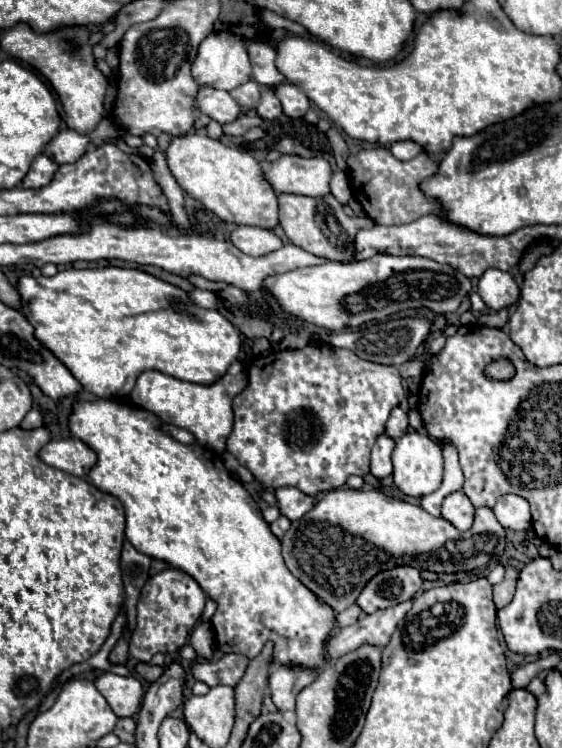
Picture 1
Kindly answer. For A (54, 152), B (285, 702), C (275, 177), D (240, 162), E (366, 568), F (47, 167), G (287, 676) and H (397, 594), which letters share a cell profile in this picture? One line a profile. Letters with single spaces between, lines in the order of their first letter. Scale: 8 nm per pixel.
A
B G
C
D
E
F
H

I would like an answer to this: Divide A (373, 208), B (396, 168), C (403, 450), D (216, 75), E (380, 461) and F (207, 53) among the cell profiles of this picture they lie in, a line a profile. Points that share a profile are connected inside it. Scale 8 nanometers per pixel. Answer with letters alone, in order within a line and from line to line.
A B
C
D F
E

